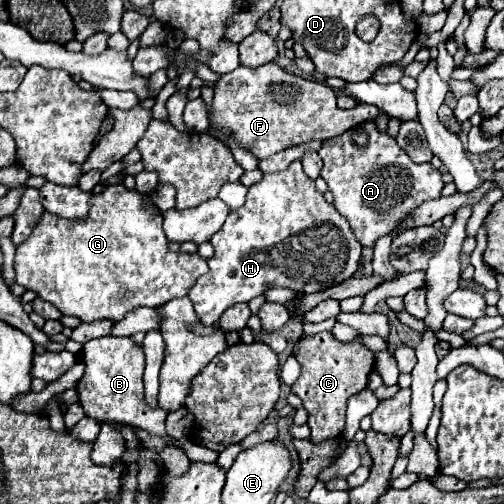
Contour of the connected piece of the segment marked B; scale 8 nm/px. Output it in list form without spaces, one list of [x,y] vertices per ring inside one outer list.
[[[102,336],[84,344],[82,362],[86,364],[84,376],[78,382],[78,398],[86,412],[86,416],[96,418],[98,422],[122,422],[148,430],[150,434],[164,436],[164,420],[166,412],[160,408],[148,406],[144,398],[144,352],[132,338],[116,338]]]

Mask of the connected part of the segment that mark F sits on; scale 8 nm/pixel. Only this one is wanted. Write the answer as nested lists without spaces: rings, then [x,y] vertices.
[[[274,62],[258,68],[238,66],[234,72],[224,74],[214,88],[210,112],[212,124],[232,130],[236,142],[250,150],[256,158],[266,158],[274,152],[310,140],[334,138],[366,120],[374,122],[378,116],[380,110],[368,104],[356,104],[352,110],[340,110],[332,88],[322,82],[290,74]]]

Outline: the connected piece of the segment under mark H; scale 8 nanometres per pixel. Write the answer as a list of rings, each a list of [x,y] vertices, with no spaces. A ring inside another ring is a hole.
[[[300,160],[292,162],[284,172],[264,174],[258,184],[250,186],[244,206],[228,214],[224,226],[212,236],[210,244],[214,246],[214,256],[208,260],[210,270],[208,274],[200,276],[188,290],[188,298],[192,300],[202,326],[216,324],[226,308],[238,302],[248,302],[270,286],[282,286],[302,294],[312,294],[336,286],[354,276],[362,250],[360,242],[352,236],[348,222],[336,212],[332,204],[324,200],[314,182],[304,174]]]

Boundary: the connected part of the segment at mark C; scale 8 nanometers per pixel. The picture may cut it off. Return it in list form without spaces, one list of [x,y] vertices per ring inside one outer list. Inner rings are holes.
[[[330,332],[304,336],[294,346],[294,358],[302,366],[302,374],[292,386],[292,392],[302,400],[308,412],[308,426],[312,430],[310,442],[320,444],[328,438],[340,438],[346,426],[348,398],[368,386],[368,376],[374,370],[374,352],[354,340],[350,344],[338,342]]]

